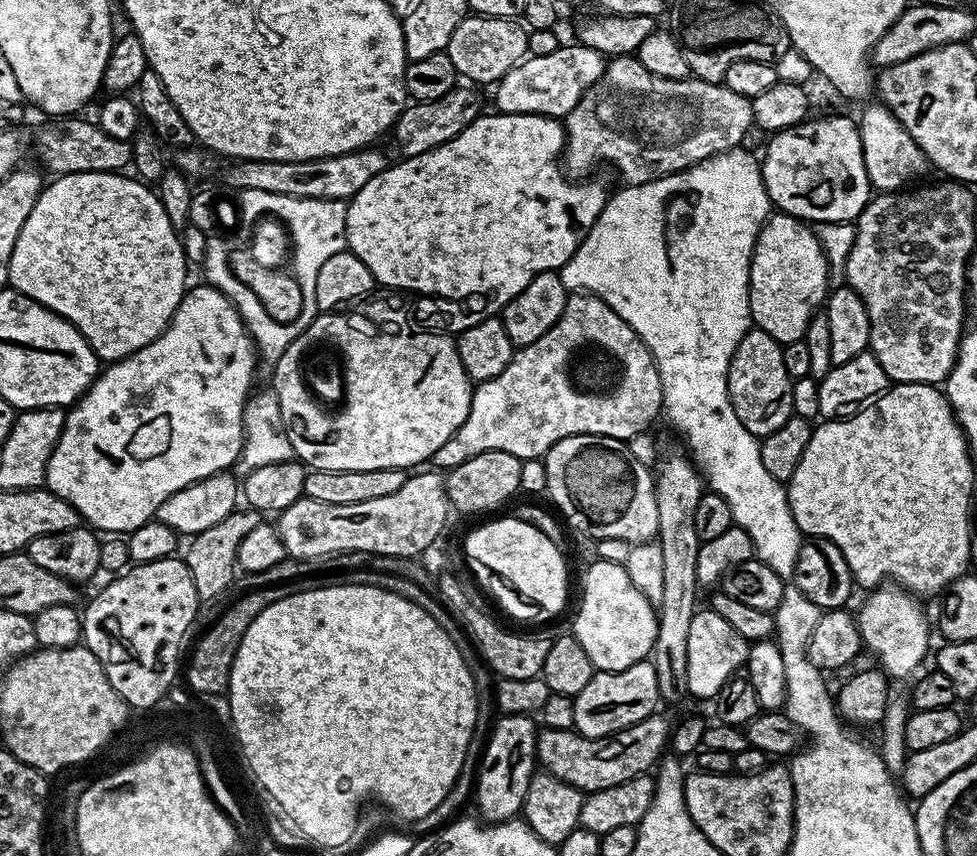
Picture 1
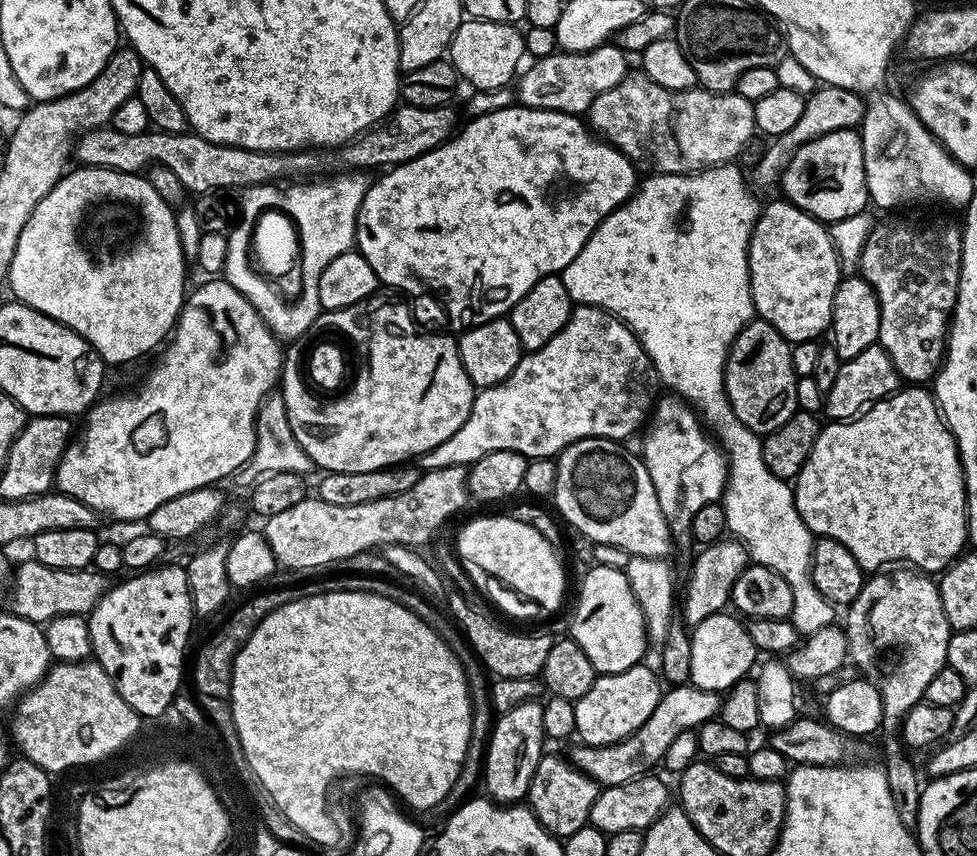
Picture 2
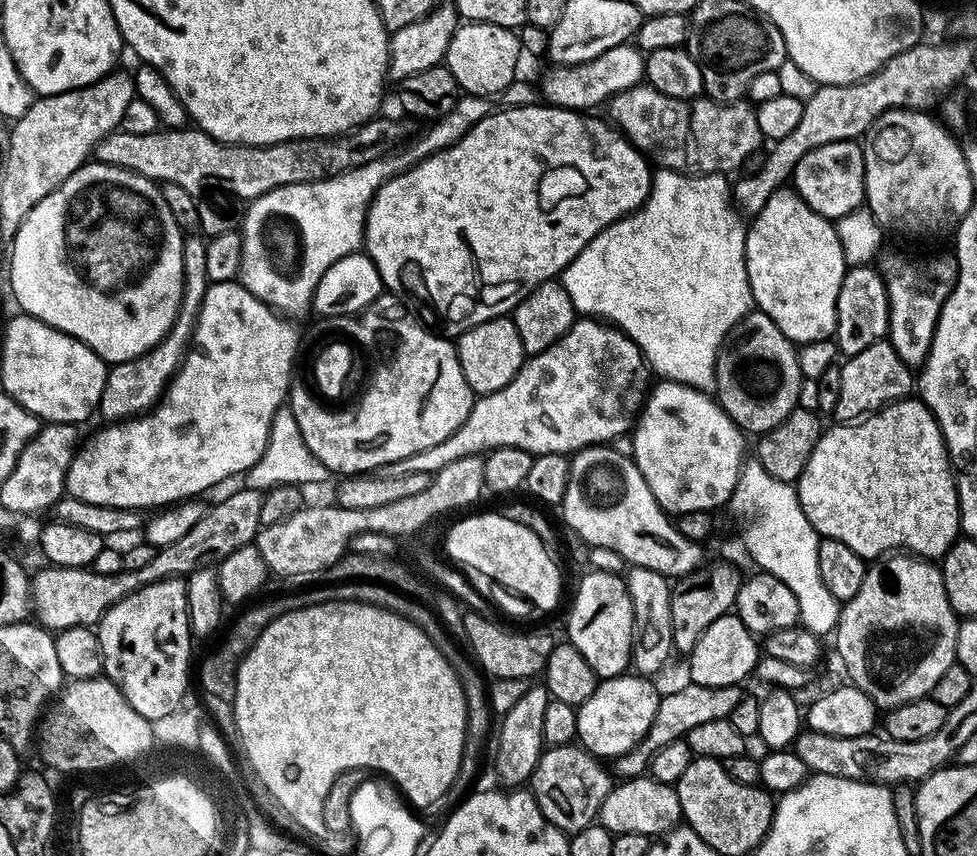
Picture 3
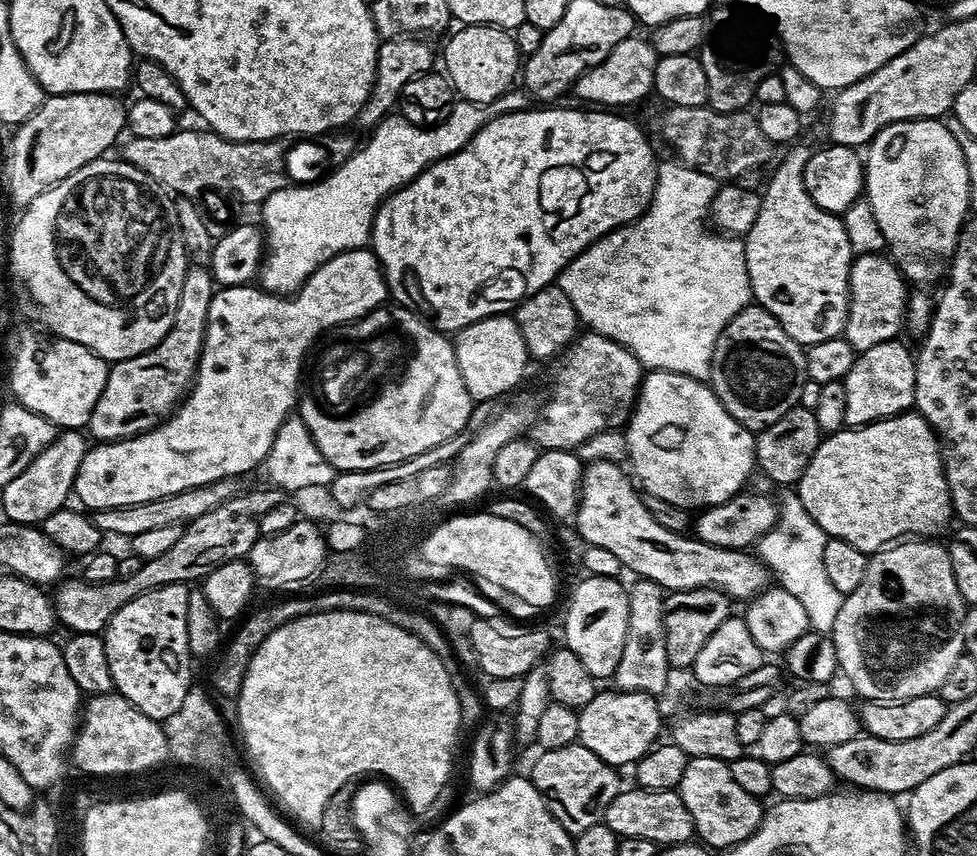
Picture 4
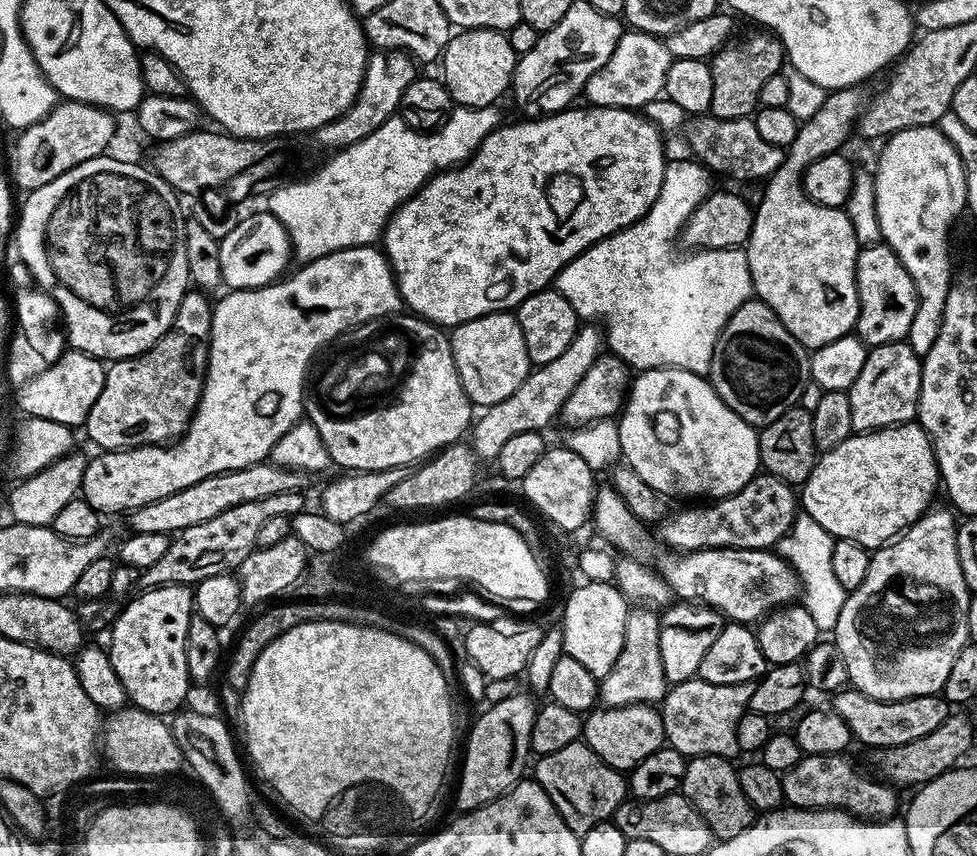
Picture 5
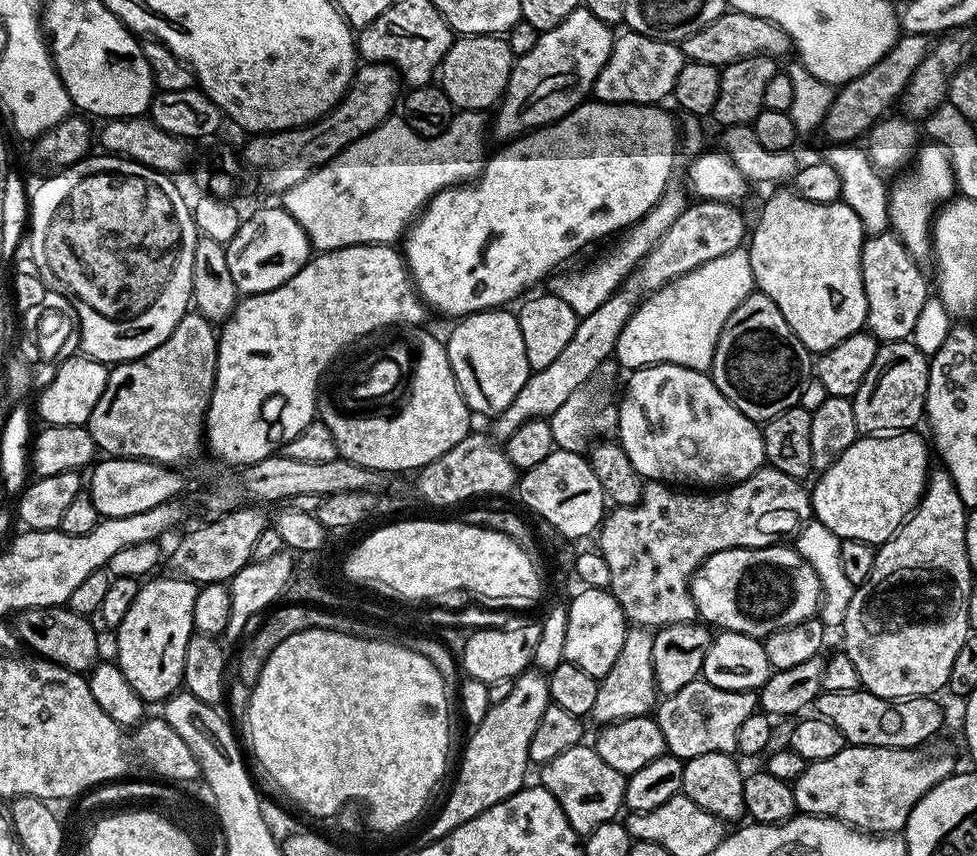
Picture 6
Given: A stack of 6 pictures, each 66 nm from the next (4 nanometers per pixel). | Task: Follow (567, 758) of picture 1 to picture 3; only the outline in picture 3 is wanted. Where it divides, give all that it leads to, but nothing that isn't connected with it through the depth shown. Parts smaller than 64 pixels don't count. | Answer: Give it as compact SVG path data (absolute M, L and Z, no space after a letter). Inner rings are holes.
M691 682L685 684L685 688L676 688L668 693L665 691L661 695L658 714L654 714L654 722L648 733L626 754L615 757L614 772L617 777L629 780L635 776L645 775L649 771L652 755L662 750L662 746L670 746L670 742L685 739L688 732L702 726L703 723L729 719L734 706L738 706L738 702L742 699L740 684L730 686L702 686Z

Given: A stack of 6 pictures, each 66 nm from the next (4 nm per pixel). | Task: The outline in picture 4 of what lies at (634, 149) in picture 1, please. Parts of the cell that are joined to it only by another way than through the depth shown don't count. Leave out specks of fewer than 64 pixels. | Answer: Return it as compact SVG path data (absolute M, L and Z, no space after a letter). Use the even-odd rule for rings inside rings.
M673 108L667 109L664 116L664 140L672 144L672 148L677 152L679 159L687 164L689 168L696 168L702 174L713 176L717 182L736 182L747 172L752 172L755 168L760 168L774 152L774 145L768 141L766 134L758 130L758 122L751 111L742 112L715 112L713 108Z

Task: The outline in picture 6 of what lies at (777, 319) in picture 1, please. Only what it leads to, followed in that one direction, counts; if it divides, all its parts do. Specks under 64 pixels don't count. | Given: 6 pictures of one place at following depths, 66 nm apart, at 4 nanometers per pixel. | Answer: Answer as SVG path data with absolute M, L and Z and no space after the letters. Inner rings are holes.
M901 35L889 52L885 54L870 70L858 74L853 80L839 85L838 91L832 97L832 105L826 114L822 125L824 136L836 146L844 146L855 136L863 137L872 131L879 120L885 119L892 108L892 103L899 101L908 89L916 67L928 57L930 40L926 36ZM795 190L774 193L764 204L756 229L751 229L746 251L755 287L782 310L790 330L813 354L838 346L842 338L867 325L868 299L862 282L865 239L862 222L850 206L810 202Z

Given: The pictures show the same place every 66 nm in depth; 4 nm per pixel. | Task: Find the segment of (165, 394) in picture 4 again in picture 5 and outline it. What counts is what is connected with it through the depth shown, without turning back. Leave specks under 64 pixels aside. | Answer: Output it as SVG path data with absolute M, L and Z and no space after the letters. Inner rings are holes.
M199 290L185 292L182 302L178 302L174 322L166 334L158 338L158 342L151 344L142 354L125 360L113 360L107 365L102 394L98 394L98 402L90 406L90 414L82 425L83 431L88 431L89 438L97 444L97 449L141 448L147 444L167 446L179 441L192 421L192 415L196 413L204 389L204 378L208 374L213 307L213 301L205 293Z

